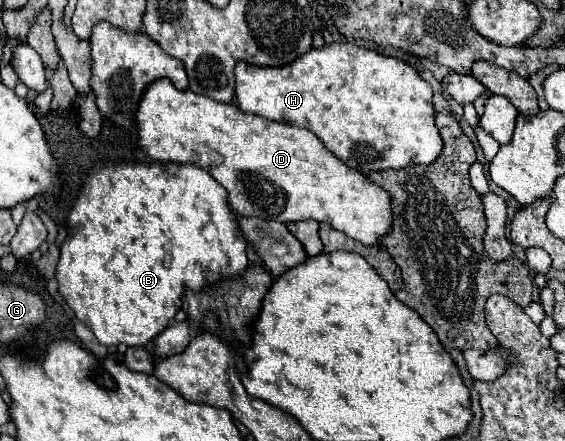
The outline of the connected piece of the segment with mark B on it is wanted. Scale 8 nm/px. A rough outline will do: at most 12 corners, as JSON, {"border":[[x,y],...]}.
{"border":[[98,163],[58,291],[102,345],[148,345],[182,285],[242,273],[226,191]]}

